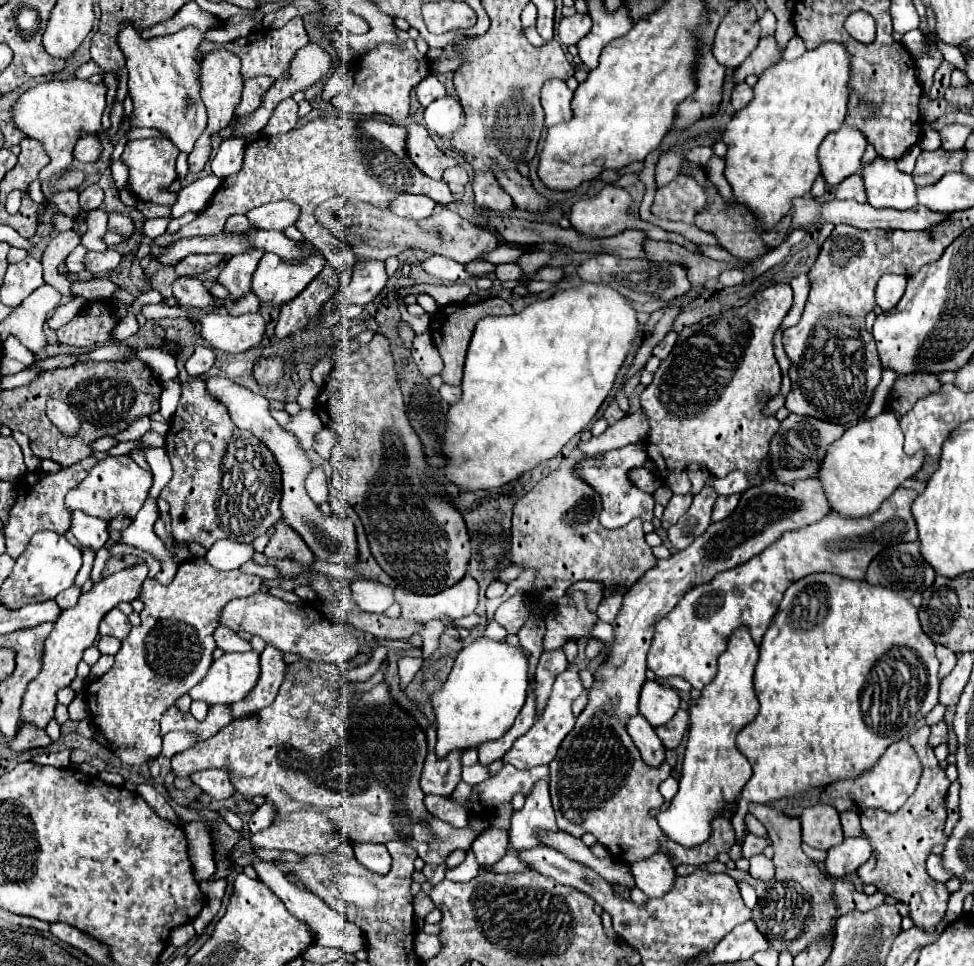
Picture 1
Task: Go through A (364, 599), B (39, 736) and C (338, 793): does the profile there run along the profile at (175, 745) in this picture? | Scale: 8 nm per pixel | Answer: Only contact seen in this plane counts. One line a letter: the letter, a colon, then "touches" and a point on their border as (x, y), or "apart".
A: apart
B: apart
C: touches (186, 749)

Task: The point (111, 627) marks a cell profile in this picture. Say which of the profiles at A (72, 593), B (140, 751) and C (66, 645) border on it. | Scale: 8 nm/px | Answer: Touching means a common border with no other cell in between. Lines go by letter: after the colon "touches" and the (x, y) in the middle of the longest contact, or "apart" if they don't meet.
A: apart
B: touches (127, 634)
C: touches (103, 619)

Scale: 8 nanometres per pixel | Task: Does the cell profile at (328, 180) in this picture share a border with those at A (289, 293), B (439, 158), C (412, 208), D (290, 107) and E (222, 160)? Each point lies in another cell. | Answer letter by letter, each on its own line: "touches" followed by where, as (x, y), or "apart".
A: touches (321, 251)
B: touches (415, 162)
C: touches (413, 193)
D: touches (278, 134)
E: touches (241, 164)

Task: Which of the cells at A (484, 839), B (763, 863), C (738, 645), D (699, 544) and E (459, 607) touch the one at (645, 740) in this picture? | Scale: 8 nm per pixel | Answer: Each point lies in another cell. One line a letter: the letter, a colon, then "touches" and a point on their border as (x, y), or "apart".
A: apart
B: apart
C: apart
D: touches (636, 745)
E: apart

